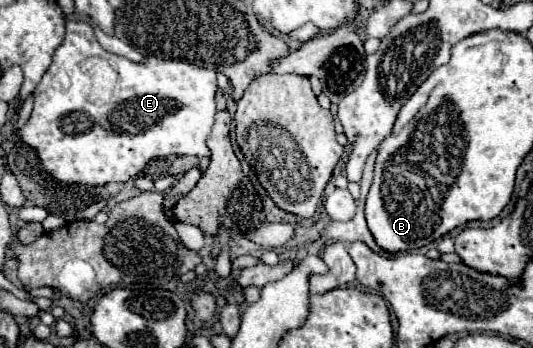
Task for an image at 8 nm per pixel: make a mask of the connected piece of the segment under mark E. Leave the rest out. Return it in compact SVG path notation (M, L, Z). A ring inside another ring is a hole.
M69 21L67 23L67 35L63 45L55 51L53 55L53 63L47 69L47 73L43 75L41 83L37 85L35 93L33 93L33 113L29 117L29 121L25 123L25 127L19 129L19 139L29 145L31 149L35 149L39 161L41 161L41 171L47 173L47 177L55 179L57 183L63 185L87 185L87 187L103 187L111 181L129 181L131 177L137 177L145 165L151 159L157 157L167 157L167 155L195 155L195 157L209 157L207 151L207 135L213 127L213 119L215 119L215 91L217 91L217 79L215 79L215 71L211 69L201 69L183 61L161 61L155 57L147 57L145 63L131 63L119 55L111 55L109 51L105 51L99 41L93 35L93 27L85 21Z

